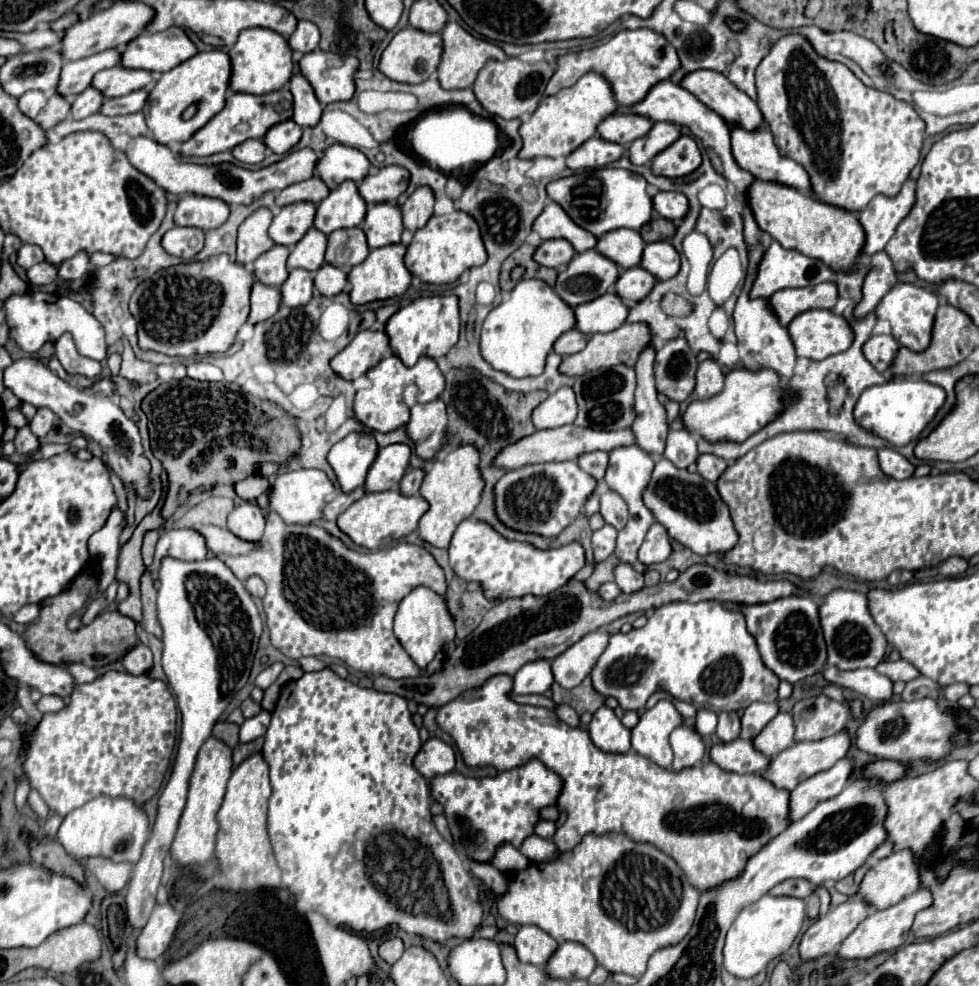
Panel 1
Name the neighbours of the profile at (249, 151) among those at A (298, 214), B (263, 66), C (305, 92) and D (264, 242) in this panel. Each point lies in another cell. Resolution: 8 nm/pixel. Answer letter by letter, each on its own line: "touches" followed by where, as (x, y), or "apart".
A: apart
B: apart
C: apart
D: apart

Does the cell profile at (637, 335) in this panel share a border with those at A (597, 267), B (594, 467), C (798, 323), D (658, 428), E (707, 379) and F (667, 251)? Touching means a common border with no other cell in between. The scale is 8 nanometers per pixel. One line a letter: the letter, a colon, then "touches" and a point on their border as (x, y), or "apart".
A: apart
B: apart
C: apart
D: touches (640, 354)
E: apart
F: apart

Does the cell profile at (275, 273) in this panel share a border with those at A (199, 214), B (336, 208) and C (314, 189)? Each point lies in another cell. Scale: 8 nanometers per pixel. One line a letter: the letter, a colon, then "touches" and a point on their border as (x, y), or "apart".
A: apart
B: apart
C: apart

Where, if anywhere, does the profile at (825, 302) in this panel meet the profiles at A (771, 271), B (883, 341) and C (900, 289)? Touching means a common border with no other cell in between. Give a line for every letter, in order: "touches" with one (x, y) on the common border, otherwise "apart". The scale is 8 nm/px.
A: touches (800, 287)
B: apart
C: apart

